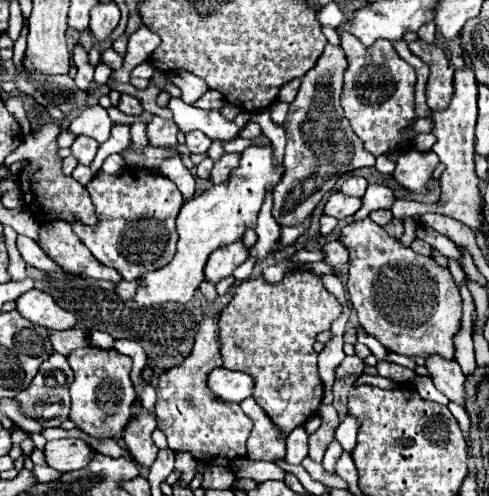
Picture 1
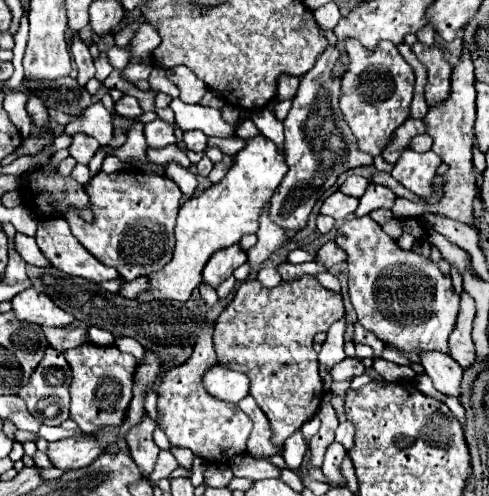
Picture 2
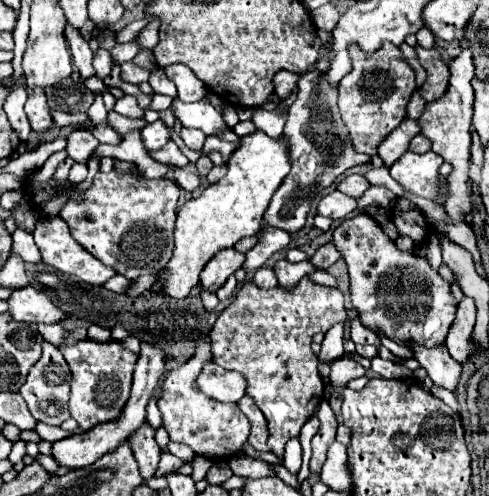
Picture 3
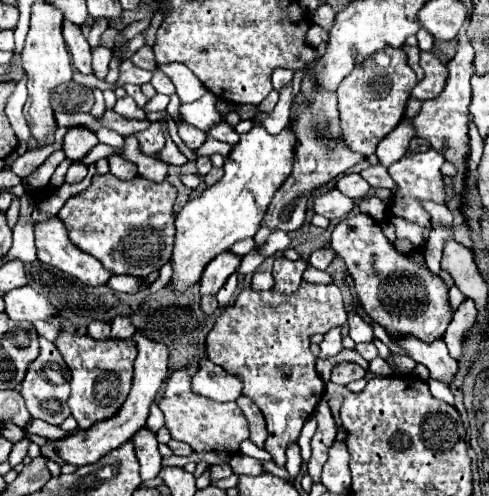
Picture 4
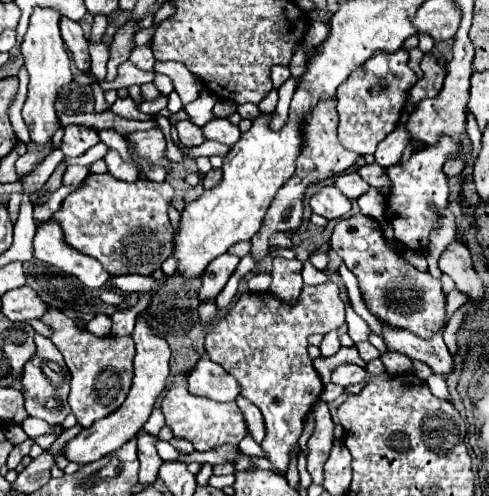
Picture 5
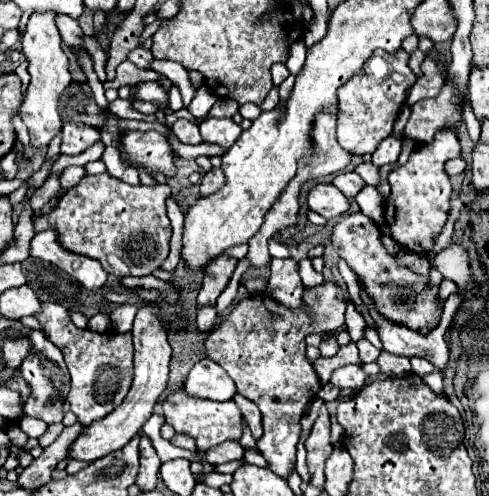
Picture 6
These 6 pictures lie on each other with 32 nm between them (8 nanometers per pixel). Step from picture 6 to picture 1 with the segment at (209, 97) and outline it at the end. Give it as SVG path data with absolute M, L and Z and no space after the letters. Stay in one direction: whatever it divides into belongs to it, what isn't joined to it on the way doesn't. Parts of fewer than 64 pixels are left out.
M170 98L166 108L172 112L172 118L180 126L182 132L200 130L208 138L214 138L214 140L234 140L250 122L250 112L242 110L230 122L218 110L200 110L196 106L182 102L180 98Z

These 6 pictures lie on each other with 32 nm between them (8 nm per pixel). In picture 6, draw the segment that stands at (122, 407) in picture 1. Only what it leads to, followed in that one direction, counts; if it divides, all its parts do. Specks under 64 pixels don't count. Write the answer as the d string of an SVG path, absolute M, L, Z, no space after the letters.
M42 302L42 312L36 318L44 326L46 336L64 354L64 360L72 378L68 402L72 412L78 416L78 422L82 426L90 426L94 420L108 416L116 406L120 406L132 386L132 376L134 376L132 334L116 334L112 330L104 334L96 334L96 332L90 332L88 328L80 330L72 324L66 308L54 302Z

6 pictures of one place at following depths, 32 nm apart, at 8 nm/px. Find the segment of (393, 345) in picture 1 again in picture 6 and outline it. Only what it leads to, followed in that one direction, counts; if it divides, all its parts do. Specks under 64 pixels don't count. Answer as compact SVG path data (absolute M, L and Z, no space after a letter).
M362 212L344 216L332 232L332 246L346 260L352 272L358 276L360 286L374 302L376 312L394 324L406 326L422 336L430 334L442 318L442 304L438 298L438 286L430 284L430 276L416 274L410 268L400 268L394 254L390 254L382 244L382 234L374 220Z

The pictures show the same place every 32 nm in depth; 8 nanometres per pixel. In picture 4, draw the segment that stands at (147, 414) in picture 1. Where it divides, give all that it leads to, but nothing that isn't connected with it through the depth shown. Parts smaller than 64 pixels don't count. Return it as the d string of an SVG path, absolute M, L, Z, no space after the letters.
M146 426L140 428L132 440L134 444L134 452L136 452L136 458L140 462L140 476L142 480L152 480L158 476L160 472L160 452L158 452L158 442L156 442L156 436L152 430L148 430Z

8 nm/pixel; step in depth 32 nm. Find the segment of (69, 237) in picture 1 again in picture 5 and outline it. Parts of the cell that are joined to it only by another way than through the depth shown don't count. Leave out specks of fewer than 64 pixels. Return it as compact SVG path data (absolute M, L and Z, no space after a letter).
M48 220L36 228L34 256L50 266L60 268L64 274L76 276L88 288L100 288L110 278L96 258L80 254L64 240L62 226L56 220Z

